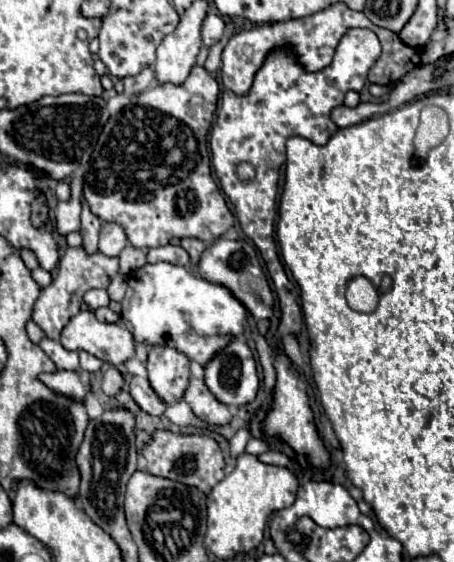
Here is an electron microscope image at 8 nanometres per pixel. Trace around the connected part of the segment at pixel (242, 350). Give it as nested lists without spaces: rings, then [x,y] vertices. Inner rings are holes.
[[[233,340],[219,356],[215,356],[215,360],[211,360],[211,364],[205,366],[205,382],[209,382],[211,394],[227,406],[245,406],[253,402],[259,392],[259,376],[249,346],[241,340]]]

